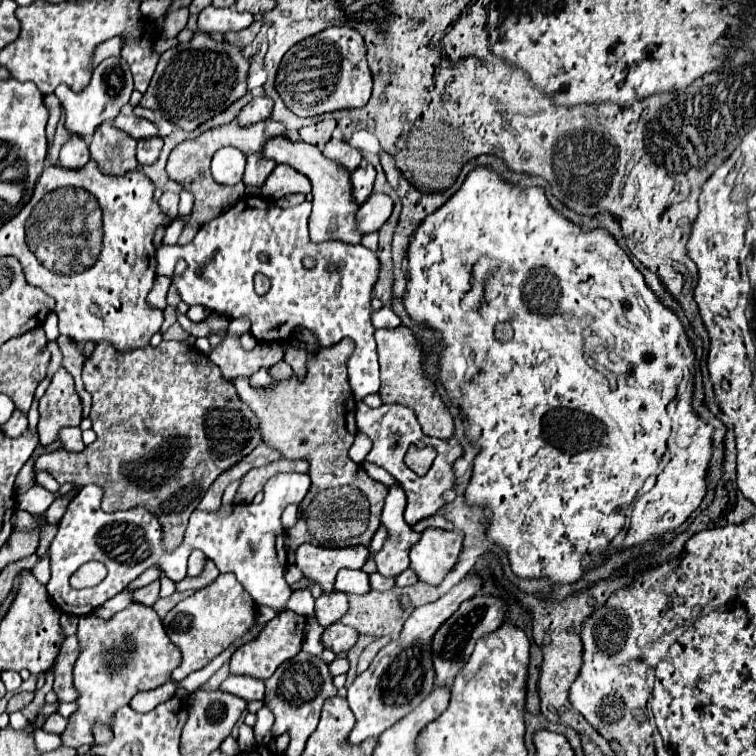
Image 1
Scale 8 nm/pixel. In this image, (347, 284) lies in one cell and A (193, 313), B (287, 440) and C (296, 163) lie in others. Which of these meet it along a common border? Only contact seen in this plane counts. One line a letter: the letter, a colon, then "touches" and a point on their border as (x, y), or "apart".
A: touches (201, 306)
B: touches (345, 362)
C: touches (326, 240)

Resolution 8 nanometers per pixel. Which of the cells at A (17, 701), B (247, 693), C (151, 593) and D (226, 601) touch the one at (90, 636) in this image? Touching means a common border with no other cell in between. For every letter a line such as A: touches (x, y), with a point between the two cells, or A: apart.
A: apart
B: apart
C: touches (142, 604)
D: touches (175, 646)

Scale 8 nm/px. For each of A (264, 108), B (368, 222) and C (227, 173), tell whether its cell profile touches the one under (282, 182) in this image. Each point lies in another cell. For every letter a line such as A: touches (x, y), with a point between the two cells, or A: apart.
A: apart
B: apart
C: apart

